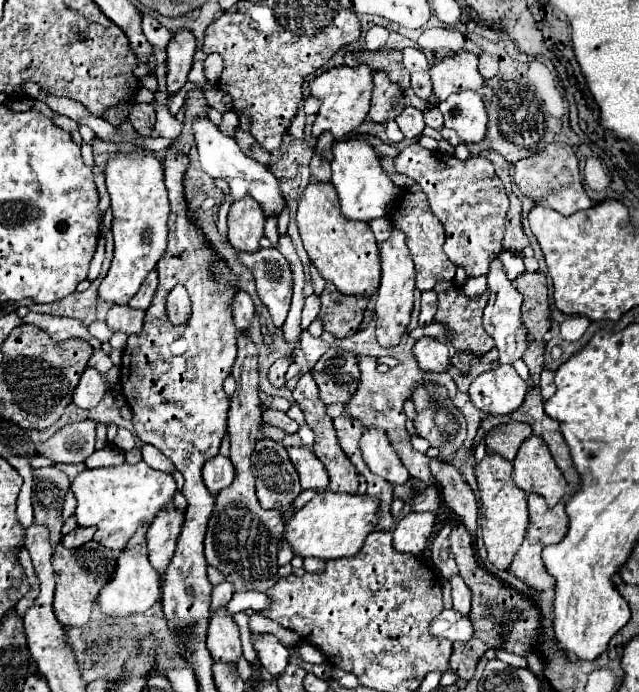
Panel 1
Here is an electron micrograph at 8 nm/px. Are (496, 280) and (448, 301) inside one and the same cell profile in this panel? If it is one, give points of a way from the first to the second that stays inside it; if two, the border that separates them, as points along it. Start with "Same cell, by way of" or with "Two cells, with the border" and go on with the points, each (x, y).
Two cells, with the border (488, 291), (487, 305), (484, 305), (482, 321), (485, 332), (487, 332), (487, 334), (495, 341), (495, 347)

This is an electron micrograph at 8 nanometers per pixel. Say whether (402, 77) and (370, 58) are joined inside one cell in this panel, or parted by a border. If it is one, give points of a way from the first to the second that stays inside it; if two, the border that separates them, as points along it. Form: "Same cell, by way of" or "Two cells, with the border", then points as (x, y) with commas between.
Same cell, by way of (385, 66)

